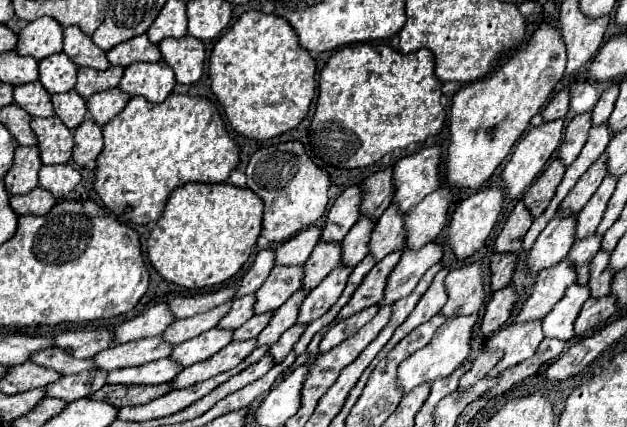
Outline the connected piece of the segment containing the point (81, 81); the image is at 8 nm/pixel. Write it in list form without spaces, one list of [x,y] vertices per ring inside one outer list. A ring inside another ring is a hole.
[[[82,67],[82,69],[78,69],[78,81],[76,81],[74,89],[82,99],[88,99],[90,95],[94,95],[98,91],[118,87],[122,75],[124,75],[124,67],[108,67],[106,71]]]

